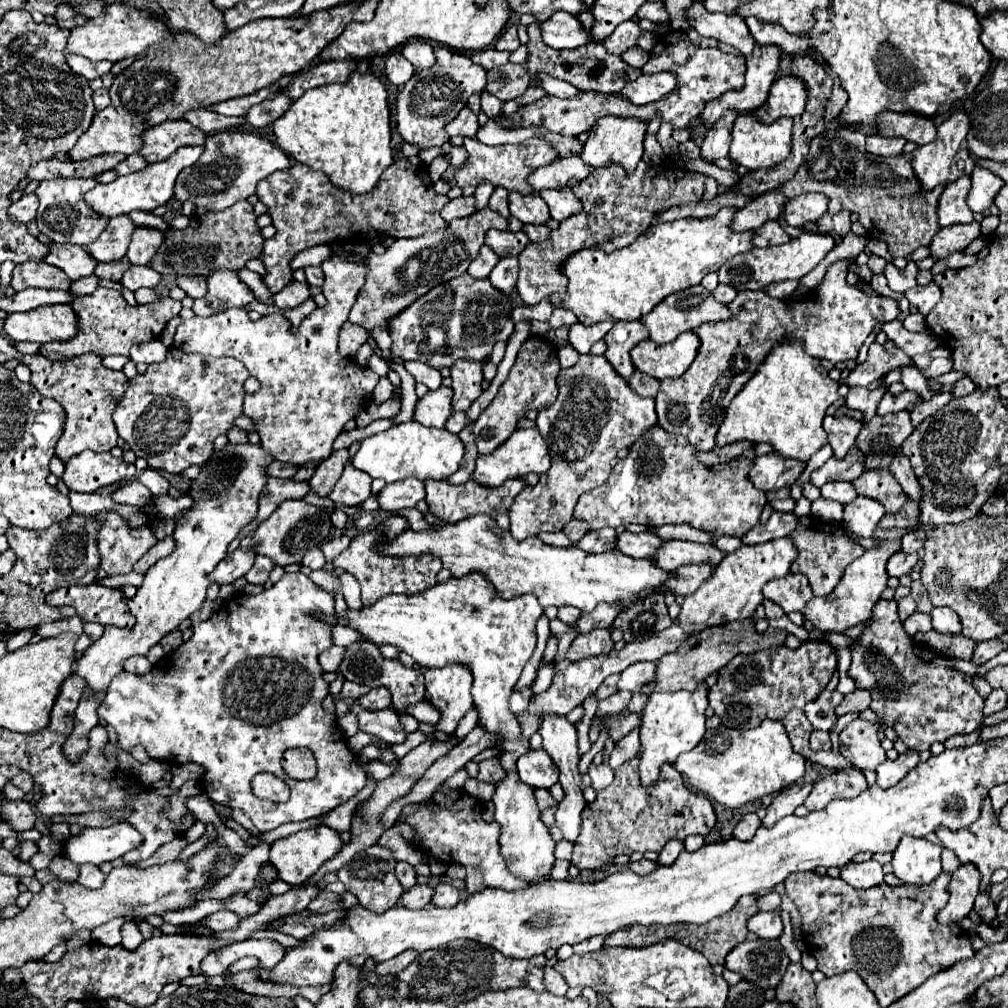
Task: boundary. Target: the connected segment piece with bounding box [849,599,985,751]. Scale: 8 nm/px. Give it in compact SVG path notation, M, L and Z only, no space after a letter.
M879 599L875 603L869 625L851 645L851 659L849 677L871 693L871 709L879 715L879 727L893 727L907 747L925 751L935 741L945 743L953 735L973 733L981 727L985 701L973 689L973 679L951 669L947 657L923 651L903 633L897 601Z

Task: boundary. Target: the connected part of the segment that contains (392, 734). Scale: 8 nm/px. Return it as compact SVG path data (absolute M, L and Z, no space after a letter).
M355 701L351 711L357 715L359 721L359 729L371 735L381 737L385 743L395 745L395 743L403 743L407 739L407 733L403 731L399 717L393 709L379 709L379 711L367 711L363 707L359 707L359 703Z

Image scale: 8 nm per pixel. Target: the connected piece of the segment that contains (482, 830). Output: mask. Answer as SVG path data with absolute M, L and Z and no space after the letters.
M435 789L433 795L425 801L421 801L419 809L413 813L413 815L407 815L403 819L403 823L407 823L409 827L413 827L415 831L415 839L413 839L413 845L417 849L423 849L423 845L429 847L429 853L439 859L439 861L445 861L445 863L457 863L457 865L463 865L467 869L467 893L473 895L477 891L483 891L487 887L501 887L505 891L513 891L513 889L523 889L531 883L525 883L525 881L519 881L515 875L511 875L507 871L507 865L499 853L499 825L493 821L493 823L485 823L483 817L481 817L481 801L475 799L473 795L465 793L463 789Z

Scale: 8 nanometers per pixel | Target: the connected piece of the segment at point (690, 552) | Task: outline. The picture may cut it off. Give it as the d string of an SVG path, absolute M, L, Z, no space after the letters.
M663 541L659 551L651 555L651 561L659 569L677 569L679 565L689 565L697 561L707 561L719 565L721 559L725 557L723 551L719 551L713 543L709 545L699 545L699 543L689 543L689 541Z

